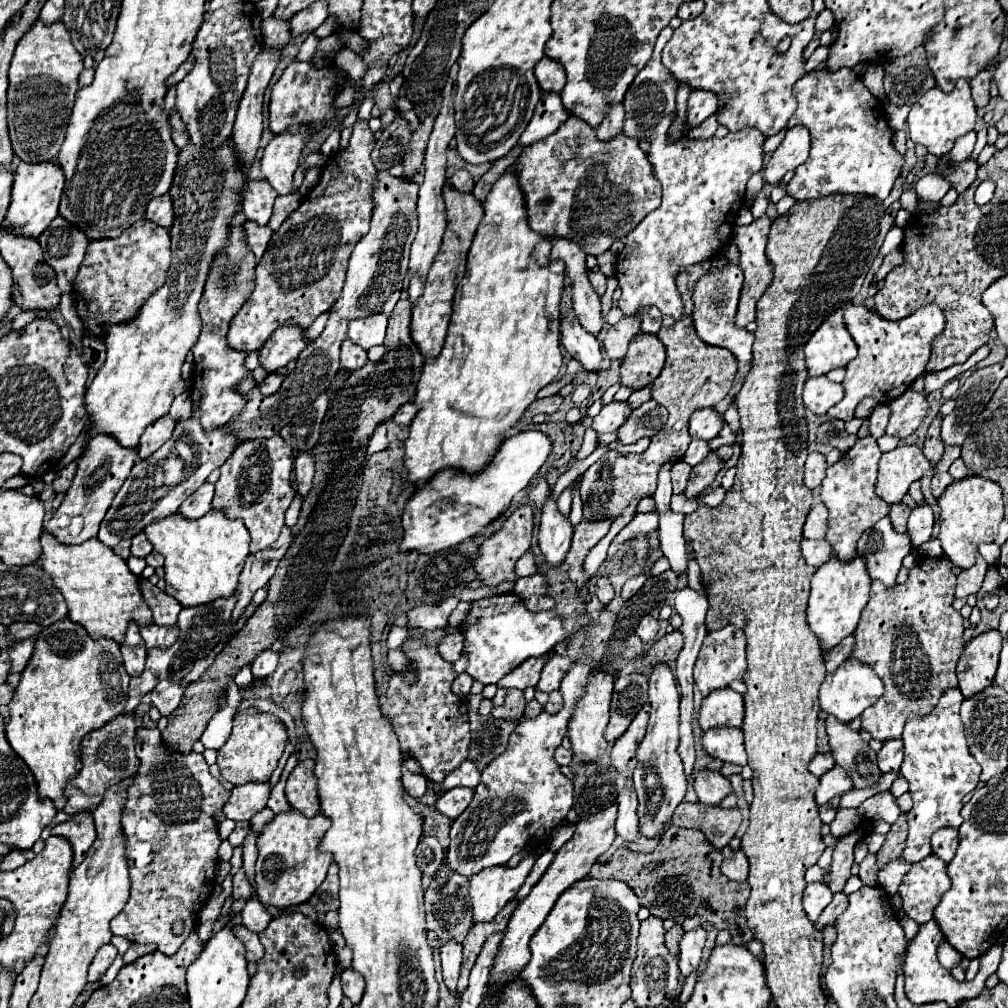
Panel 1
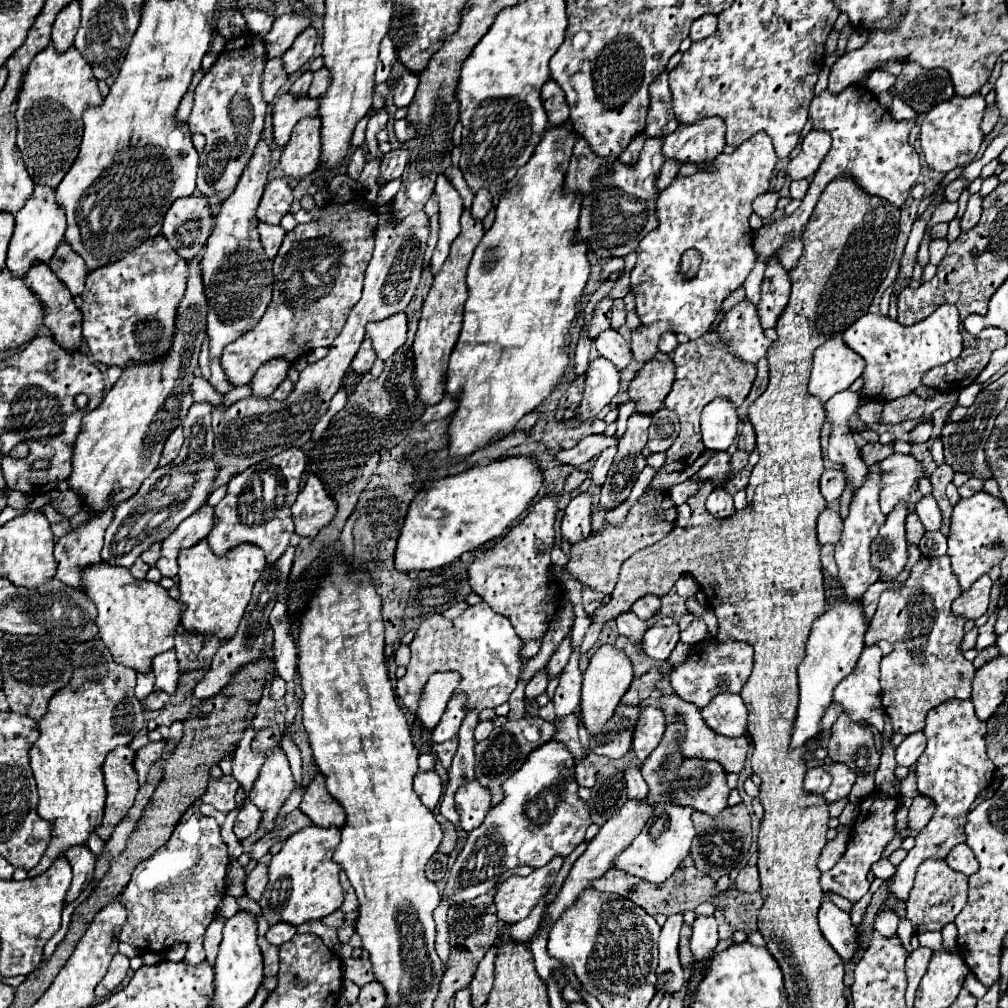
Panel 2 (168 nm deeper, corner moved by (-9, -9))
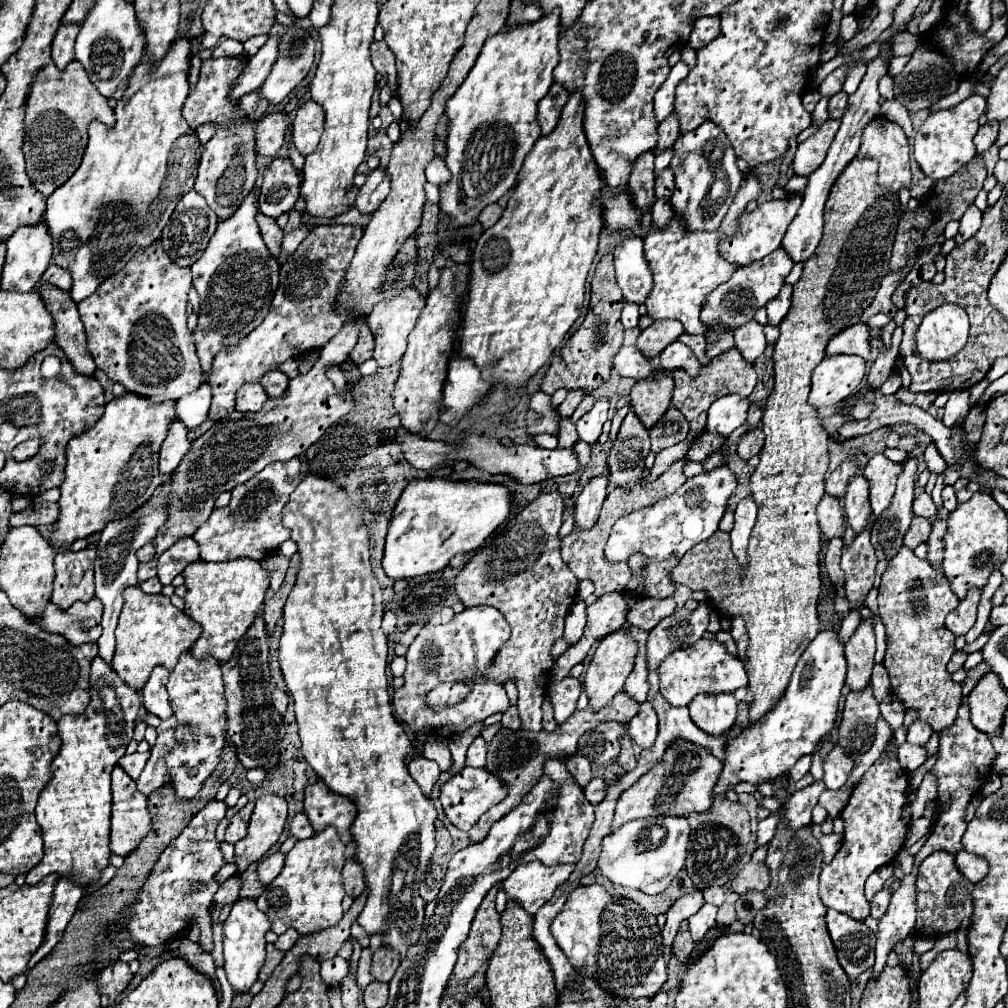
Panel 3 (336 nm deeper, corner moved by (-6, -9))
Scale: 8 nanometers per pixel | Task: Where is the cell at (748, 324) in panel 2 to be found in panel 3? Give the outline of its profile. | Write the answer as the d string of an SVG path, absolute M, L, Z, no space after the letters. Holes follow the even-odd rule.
M755 320L745 324L745 328L737 328L733 336L735 336L735 348L741 352L741 356L747 362L755 362L765 352L763 326L757 324Z

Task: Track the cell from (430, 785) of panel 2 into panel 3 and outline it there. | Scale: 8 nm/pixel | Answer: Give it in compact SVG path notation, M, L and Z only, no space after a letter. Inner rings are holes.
M417 756L417 758L413 758L413 760L409 762L409 774L411 774L411 778L419 784L419 788L423 790L423 794L429 796L431 788L433 788L435 782L439 780L441 770L439 770L437 762L427 760L427 758L423 758L423 756Z

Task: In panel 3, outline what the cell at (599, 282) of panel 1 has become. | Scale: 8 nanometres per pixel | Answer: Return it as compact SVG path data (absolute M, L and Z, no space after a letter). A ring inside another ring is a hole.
M625 302L625 308L621 312L621 322L625 328L637 328L637 322L639 322L639 306L637 304L629 304Z

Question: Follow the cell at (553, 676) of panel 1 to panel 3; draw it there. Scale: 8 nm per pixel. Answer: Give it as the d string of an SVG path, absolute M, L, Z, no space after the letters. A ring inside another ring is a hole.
M563 678L559 682L553 682L549 688L549 700L555 708L555 720L557 724L563 724L577 708L577 698L581 694L581 682L577 678Z

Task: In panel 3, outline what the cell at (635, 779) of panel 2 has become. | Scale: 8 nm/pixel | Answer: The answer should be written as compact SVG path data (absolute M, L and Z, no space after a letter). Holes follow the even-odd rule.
M629 732L621 734L621 754L619 754L617 762L619 762L625 770L631 770L631 768L635 766L635 756L633 756L633 740L631 740Z

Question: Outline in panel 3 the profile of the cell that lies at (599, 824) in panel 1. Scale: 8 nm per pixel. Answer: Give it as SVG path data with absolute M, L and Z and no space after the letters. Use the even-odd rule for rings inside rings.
M677 738L669 744L663 758L621 794L617 802L613 830L637 818L689 816L691 812L709 810L709 804L713 802L713 784L717 782L721 768L723 762L717 760L705 746Z

